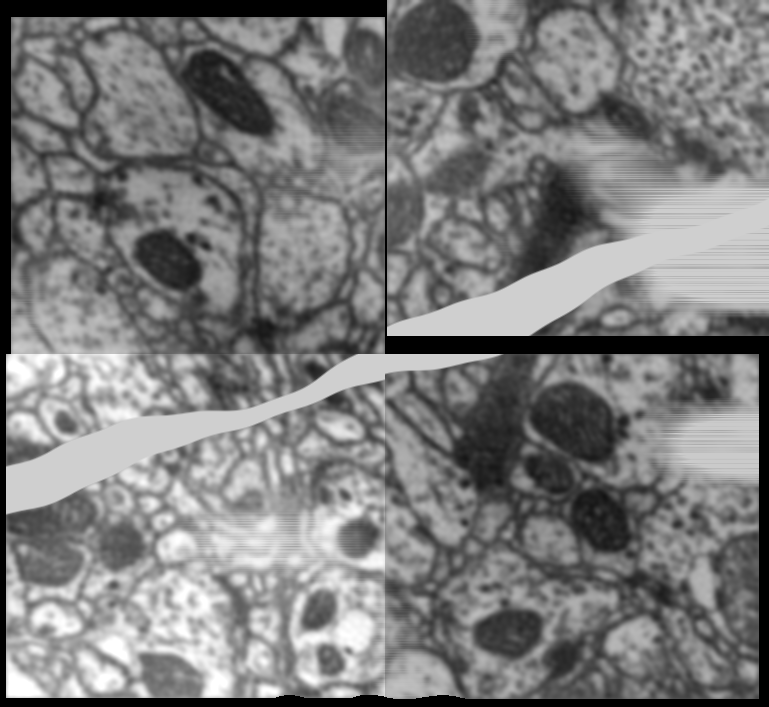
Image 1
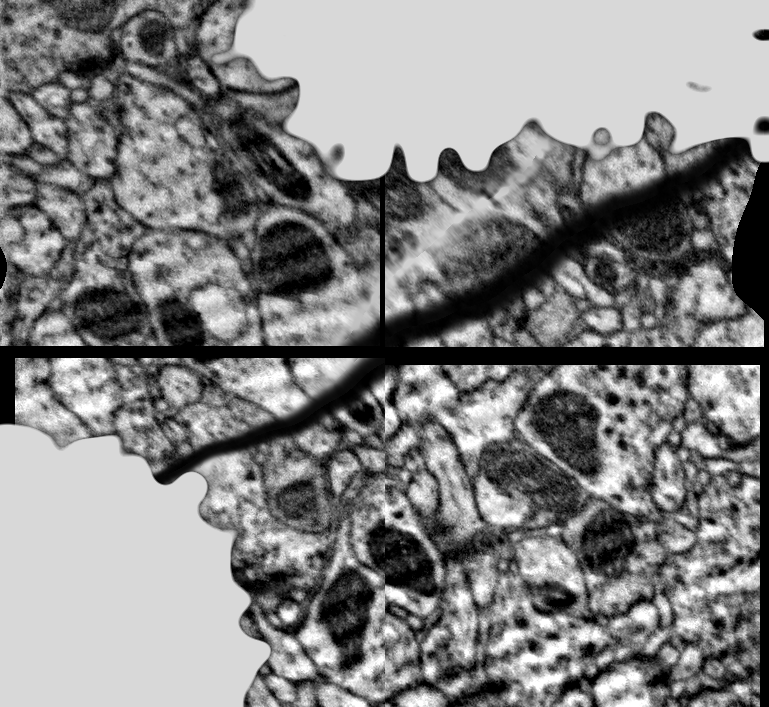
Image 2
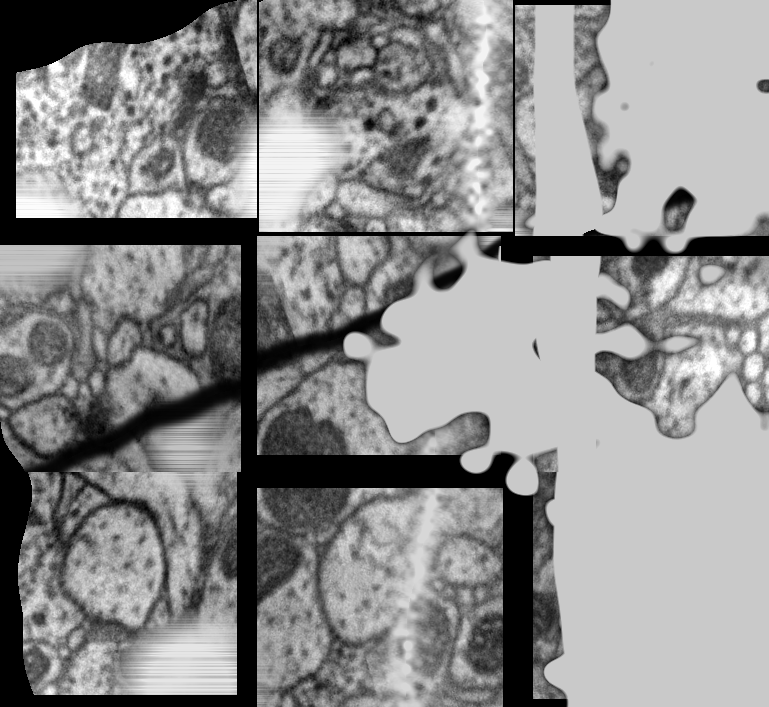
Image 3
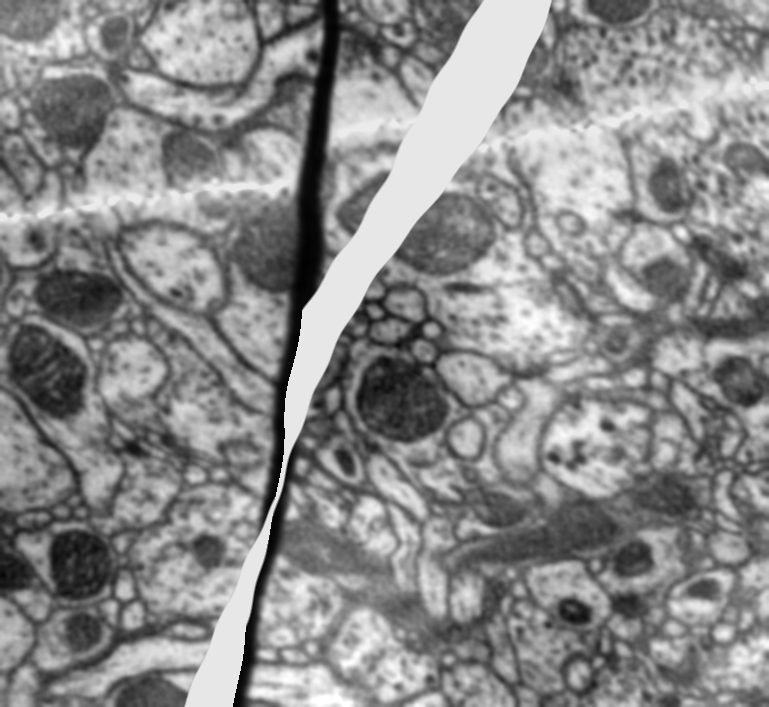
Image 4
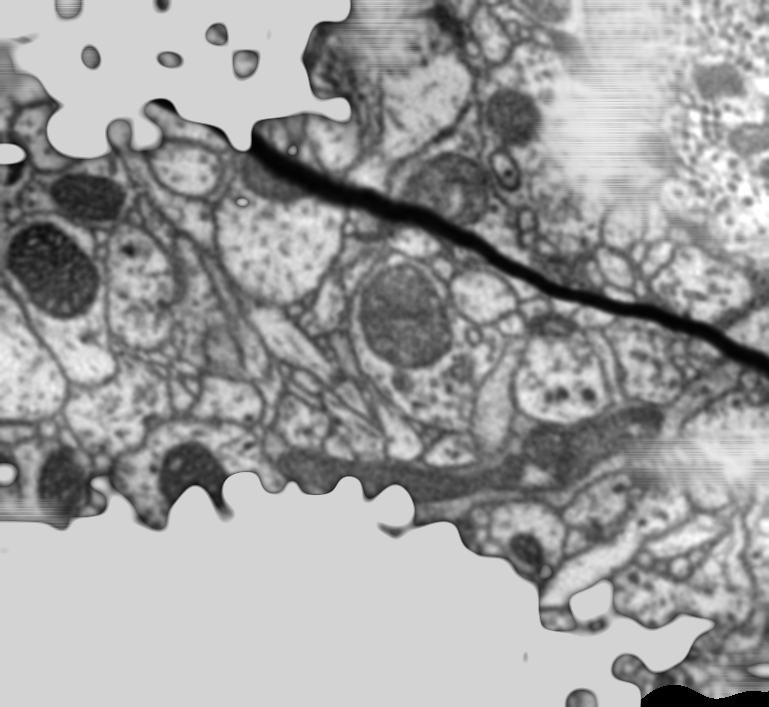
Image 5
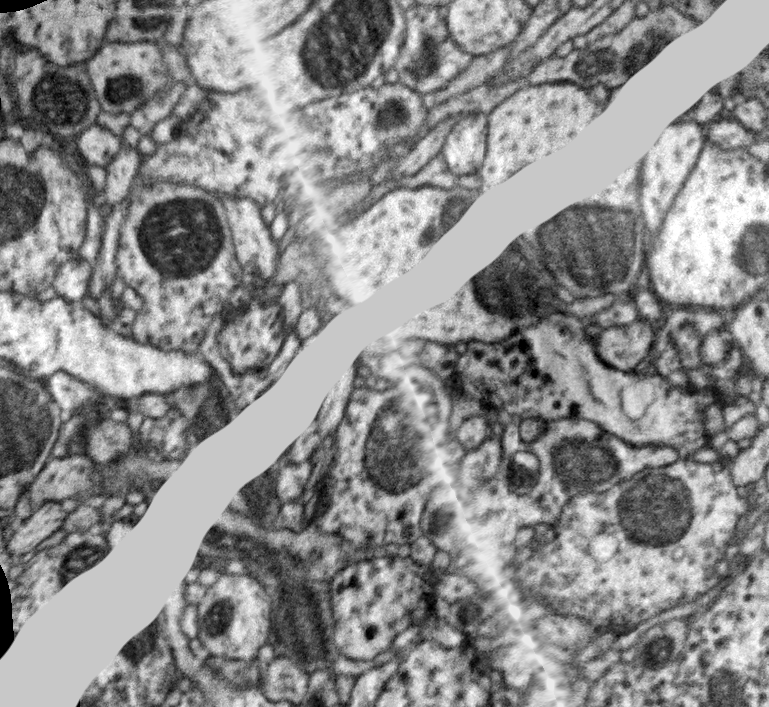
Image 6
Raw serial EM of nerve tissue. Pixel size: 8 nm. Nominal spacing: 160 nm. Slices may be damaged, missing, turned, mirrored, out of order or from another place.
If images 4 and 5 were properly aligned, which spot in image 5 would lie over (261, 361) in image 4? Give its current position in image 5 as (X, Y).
(257, 266)

